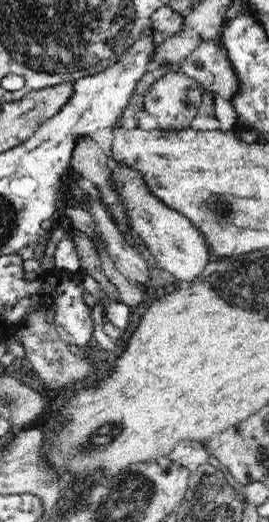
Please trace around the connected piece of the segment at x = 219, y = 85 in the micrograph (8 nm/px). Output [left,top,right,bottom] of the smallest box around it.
[177,38,243,103]

